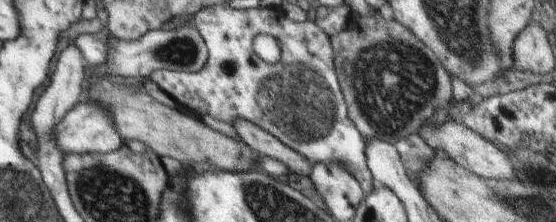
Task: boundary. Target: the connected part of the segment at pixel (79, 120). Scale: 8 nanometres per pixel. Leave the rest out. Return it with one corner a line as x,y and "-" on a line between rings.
79,102
55,126
55,142
63,154
107,154
118,150
123,141
107,114
91,102

